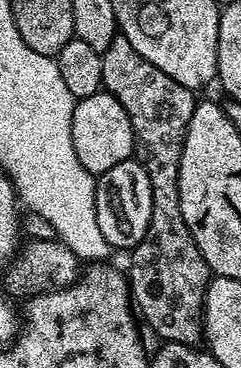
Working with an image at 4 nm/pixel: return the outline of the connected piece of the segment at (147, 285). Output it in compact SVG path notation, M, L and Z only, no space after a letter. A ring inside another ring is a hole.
M115 36L101 55L102 90L124 104L128 120L132 120L137 161L148 172L148 181L152 183L152 220L148 220L148 232L144 232L144 240L128 254L130 297L141 321L145 325L147 322L162 342L198 346L204 338L202 309L212 272L204 256L200 256L188 224L184 224L178 191L178 161L192 120L196 94L184 88L184 84L176 84L156 64L148 64L124 37Z

